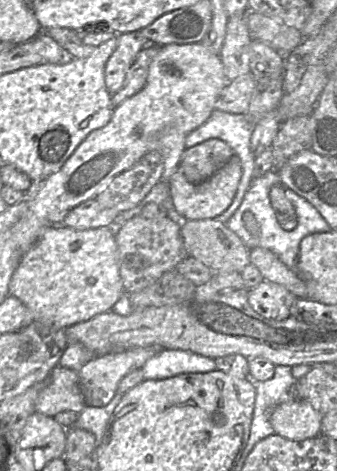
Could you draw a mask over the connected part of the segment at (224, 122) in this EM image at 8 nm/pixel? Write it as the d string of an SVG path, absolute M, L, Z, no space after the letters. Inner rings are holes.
M213 110L209 118L198 128L191 131L186 139L185 146L190 148L194 145L202 143L209 139L221 139L225 141L233 150L234 154L238 156L242 167L242 177L238 185L236 195L231 203L231 205L216 219L220 222L226 224L230 217L236 212L236 210L241 205L243 198L249 189L253 181L253 170L255 164L255 156L250 147L251 136L254 130L254 124L245 113L235 114L229 113L221 110Z

